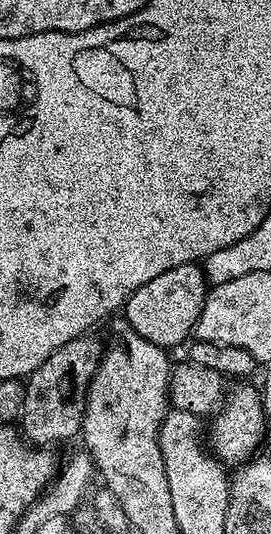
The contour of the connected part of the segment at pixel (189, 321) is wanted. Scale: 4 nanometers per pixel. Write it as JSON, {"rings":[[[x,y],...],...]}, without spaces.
{"rings":[[[198,263],[174,267],[133,292],[123,307],[124,321],[139,337],[173,350],[173,347],[192,335],[208,291],[206,276]]]}

